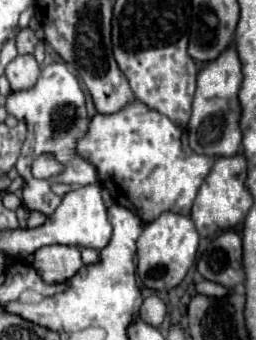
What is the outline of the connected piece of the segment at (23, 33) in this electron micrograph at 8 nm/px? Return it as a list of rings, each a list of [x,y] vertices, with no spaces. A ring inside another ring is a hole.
[[[29,28],[17,30],[17,50],[19,50],[19,54],[33,54],[35,46],[37,46],[35,32],[31,32]]]

